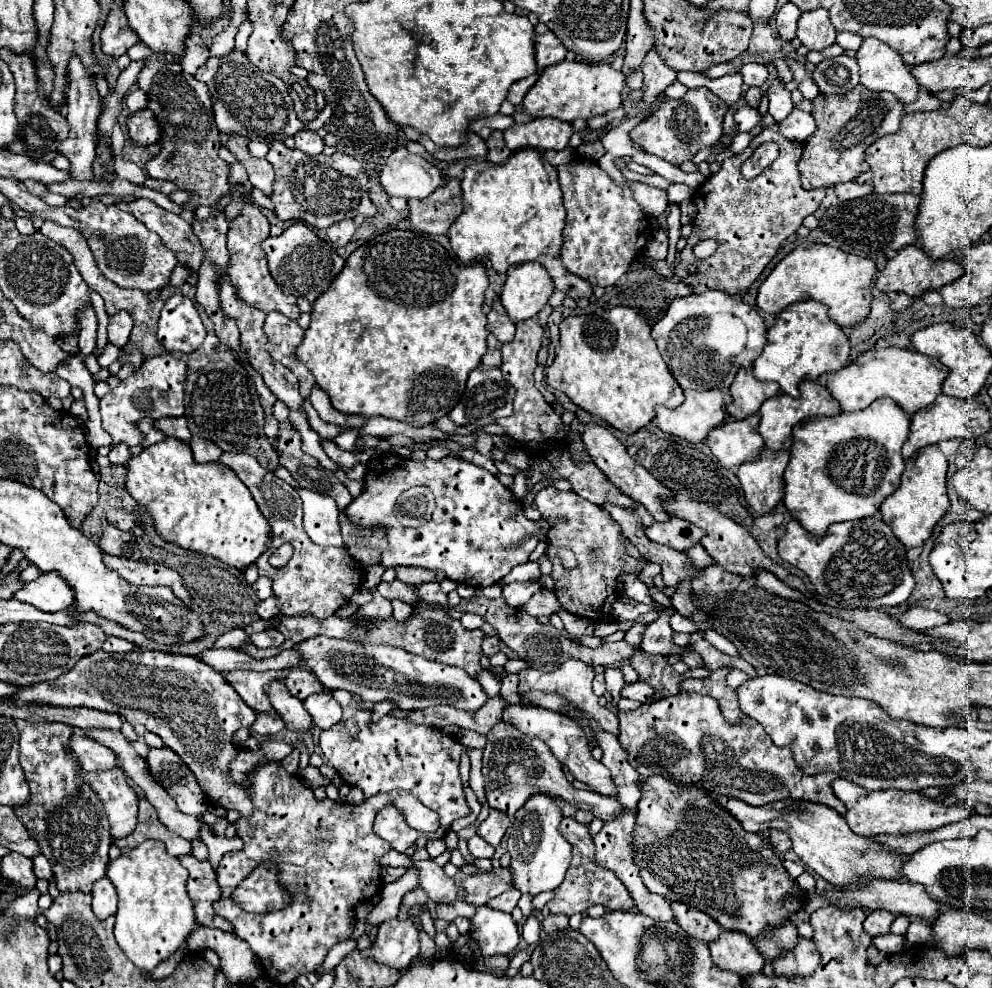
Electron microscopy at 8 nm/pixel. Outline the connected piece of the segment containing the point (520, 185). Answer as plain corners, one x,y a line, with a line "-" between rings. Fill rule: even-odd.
523,148
501,164
473,160
465,166
461,180
463,212
447,236
457,258
465,264
487,260
491,268
505,274
509,266
537,260
541,254
559,256
565,226
565,206
557,170
535,148

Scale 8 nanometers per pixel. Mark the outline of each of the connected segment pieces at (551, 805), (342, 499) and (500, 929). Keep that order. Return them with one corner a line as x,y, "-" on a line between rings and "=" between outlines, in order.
537,792
537,796
529,796
525,804
517,810
513,830
507,834
507,850
511,854
511,870
515,874
515,888
523,894
539,894
545,890
555,890
567,874
573,852
571,844
561,836
559,824
563,820
563,812
553,800
553,796
545,796
545,792
=
277,400
275,406
273,406
273,416
275,416
277,422
279,422
279,436
275,438
275,448
277,448
277,454
279,454
279,464
283,464
283,466
291,472
291,476
299,482
299,486
303,486
303,488
311,488
311,490
315,490
315,492
321,492
321,494
329,494
329,496
333,496
333,498
337,500
339,508
345,510
345,508
349,506
349,502
353,500
351,494
349,494
349,490
347,490
345,484
337,478
335,472
327,472
327,470
323,470
321,464
319,464
313,456
309,456
309,454
305,454
305,452
301,450
303,440
301,440
299,430
295,428
295,424
293,424
291,418
289,418
289,408
285,408
285,404
281,404
281,402
=
481,906
473,916
471,936
487,956
511,956
519,944
519,930
511,914

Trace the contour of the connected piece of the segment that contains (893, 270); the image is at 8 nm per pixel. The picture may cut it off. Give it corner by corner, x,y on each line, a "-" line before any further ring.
905,246
903,250
897,252
897,256
893,260
887,262
887,266
879,274
875,286
881,292
905,292
909,296
921,296
929,288
931,290
939,290
941,286
953,282
961,274
963,274
963,266
959,262
955,262
955,260
933,260
931,256
925,254
923,248

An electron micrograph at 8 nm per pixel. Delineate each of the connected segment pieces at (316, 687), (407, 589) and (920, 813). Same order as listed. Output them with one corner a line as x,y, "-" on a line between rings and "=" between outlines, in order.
291,670
285,678
285,686
289,688
289,692
293,692
293,696
297,696
299,700
305,700
311,694
321,694
325,692
325,688
315,680
315,676
311,672
305,670
=
393,580
389,584
381,582
379,584
379,594
385,596
385,598
389,598
389,600
397,598
397,600
401,600
405,604
415,604
419,600
415,588
409,586
409,584
405,584
405,582
401,582
401,580
=
837,778
833,782
833,792
839,800
843,800
847,808
847,824
853,832
861,836
877,836
877,834
891,834
891,836
905,836
913,832
933,832
943,828
945,824
959,822
971,814
975,814
969,806
963,804
939,804
929,798
923,798
919,792
905,792
905,790
885,790
885,792
869,792
845,778

